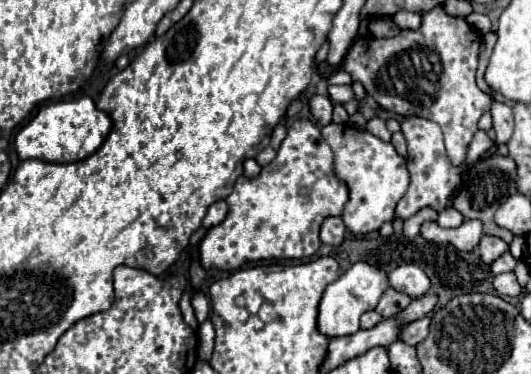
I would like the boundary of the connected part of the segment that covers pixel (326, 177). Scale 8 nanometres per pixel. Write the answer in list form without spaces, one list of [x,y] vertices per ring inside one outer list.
[[[297,119],[283,139],[277,157],[261,169],[259,177],[247,179],[241,175],[235,181],[233,193],[225,199],[229,205],[229,213],[223,223],[211,227],[203,241],[199,243],[199,255],[203,267],[219,267],[219,269],[239,269],[243,263],[261,261],[261,259],[305,259],[311,257],[321,241],[319,241],[319,225],[329,215],[341,215],[343,207],[349,199],[347,183],[343,183],[335,175],[335,155],[327,141],[321,137],[317,125],[309,119]]]

